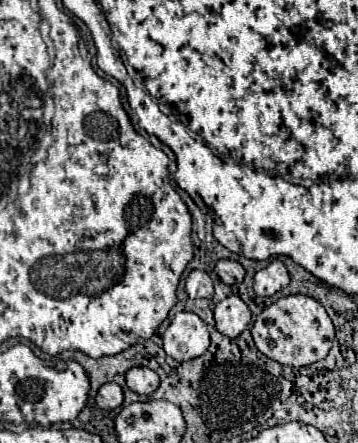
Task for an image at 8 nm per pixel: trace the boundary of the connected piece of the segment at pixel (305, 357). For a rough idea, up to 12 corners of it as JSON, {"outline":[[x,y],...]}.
{"outline":[[305,294],[279,298],[251,328],[285,366],[327,356],[335,328]]}

